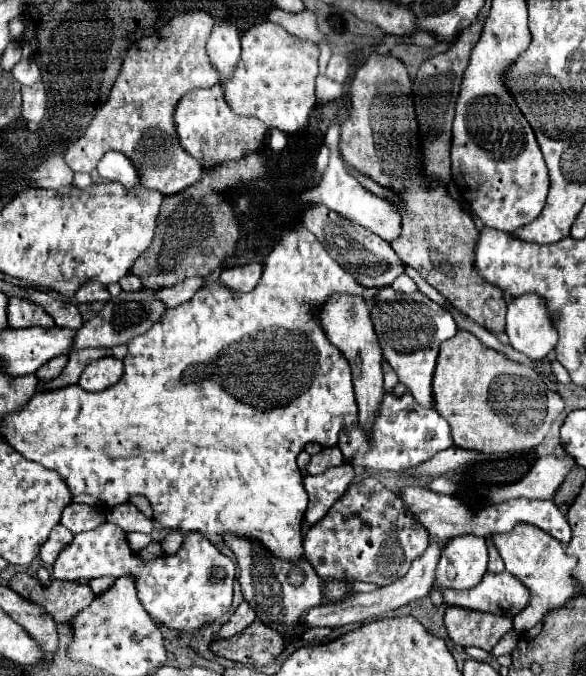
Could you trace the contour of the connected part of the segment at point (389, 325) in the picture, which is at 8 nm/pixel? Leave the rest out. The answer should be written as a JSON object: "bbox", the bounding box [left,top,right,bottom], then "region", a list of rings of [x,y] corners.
{"bbox":[371,287,457,407],"region":[[[383,287],[381,293],[371,301],[371,319],[383,349],[383,357],[393,367],[399,381],[409,387],[419,405],[433,407],[435,403],[431,381],[435,373],[439,345],[457,333],[457,325],[451,313],[419,291],[397,293],[391,287]]]}

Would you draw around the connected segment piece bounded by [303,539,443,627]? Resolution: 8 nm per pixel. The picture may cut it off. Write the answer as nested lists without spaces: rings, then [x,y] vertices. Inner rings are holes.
[[[431,539],[427,551],[413,561],[411,569],[407,571],[405,577],[401,577],[399,581],[393,581],[391,585],[387,587],[381,587],[381,589],[375,589],[371,593],[355,593],[351,597],[347,597],[345,601],[339,601],[335,605],[331,603],[323,603],[315,609],[309,609],[305,615],[303,615],[303,621],[307,627],[343,627],[343,625],[351,625],[351,623],[361,623],[361,621],[367,621],[367,619],[375,619],[375,617],[381,617],[383,613],[387,611],[393,611],[393,609],[399,609],[411,601],[419,601],[423,599],[425,595],[429,595],[429,589],[433,585],[433,579],[435,579],[435,567],[437,567],[437,561],[439,561],[439,555],[441,555],[441,541],[435,541]]]

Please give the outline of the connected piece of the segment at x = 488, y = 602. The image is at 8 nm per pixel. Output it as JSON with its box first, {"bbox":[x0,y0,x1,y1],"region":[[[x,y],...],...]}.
{"bbox":[443,571,529,617],"region":[[[503,571],[497,575],[487,573],[479,585],[467,591],[445,589],[443,599],[455,607],[513,617],[519,613],[519,609],[527,607],[529,593],[517,577]]]}

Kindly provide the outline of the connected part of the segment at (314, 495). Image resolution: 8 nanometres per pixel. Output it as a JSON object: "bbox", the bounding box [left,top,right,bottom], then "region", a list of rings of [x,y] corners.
{"bbox":[304,463,353,525],"region":[[[343,463],[337,467],[327,469],[321,475],[307,475],[304,477],[304,487],[309,493],[309,507],[305,513],[305,523],[315,525],[351,485],[353,481],[353,467]]]}

